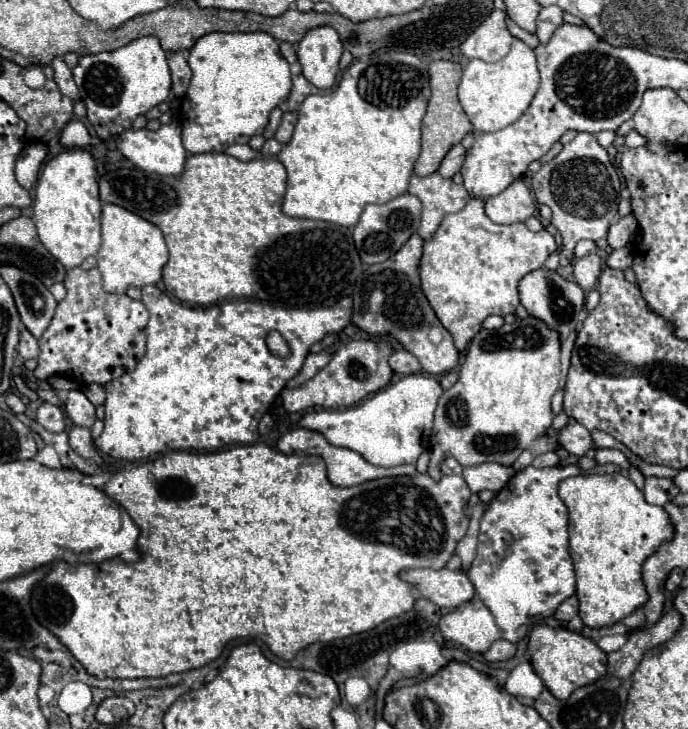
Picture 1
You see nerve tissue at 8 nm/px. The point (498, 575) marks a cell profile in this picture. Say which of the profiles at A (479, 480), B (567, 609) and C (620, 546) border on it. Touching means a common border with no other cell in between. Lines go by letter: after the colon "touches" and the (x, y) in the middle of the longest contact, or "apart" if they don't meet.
A: touches (507, 482)
B: touches (561, 602)
C: touches (567, 527)

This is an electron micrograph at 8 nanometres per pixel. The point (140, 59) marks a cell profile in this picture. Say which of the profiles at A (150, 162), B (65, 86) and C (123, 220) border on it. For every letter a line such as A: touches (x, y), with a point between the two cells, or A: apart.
A: touches (122, 132)
B: touches (75, 83)
C: apart

